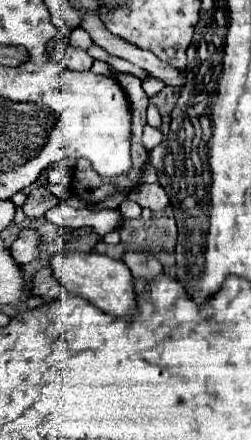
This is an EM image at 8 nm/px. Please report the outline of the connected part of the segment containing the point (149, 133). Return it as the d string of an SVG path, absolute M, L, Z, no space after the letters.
M146 126L144 134L142 134L142 144L144 144L144 148L146 148L146 150L152 150L158 142L162 142L162 132L156 130L156 128L152 128L152 126Z

